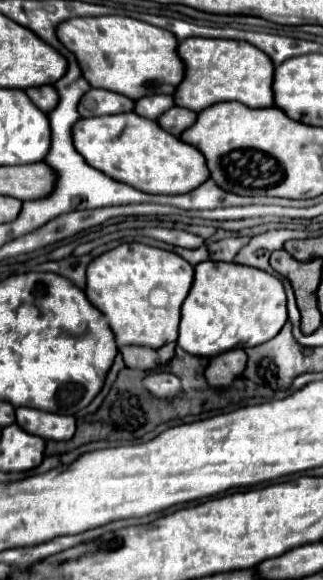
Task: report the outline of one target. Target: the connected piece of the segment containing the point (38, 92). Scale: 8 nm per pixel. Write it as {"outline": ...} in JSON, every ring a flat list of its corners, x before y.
{"outline":[[41,85,41,87,31,87,25,91,27,97,43,111,43,113,49,113,51,109,55,109,57,101,59,101,59,95,55,91,53,85]]}

